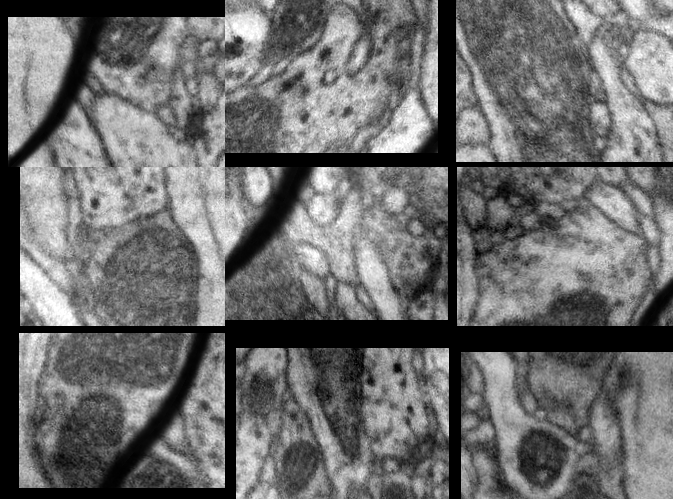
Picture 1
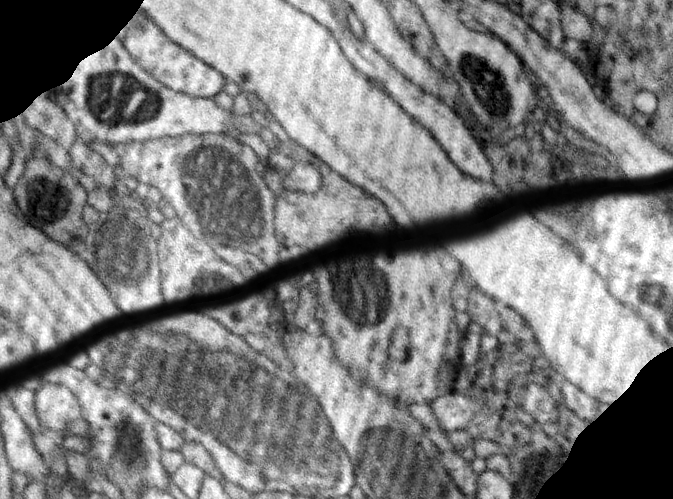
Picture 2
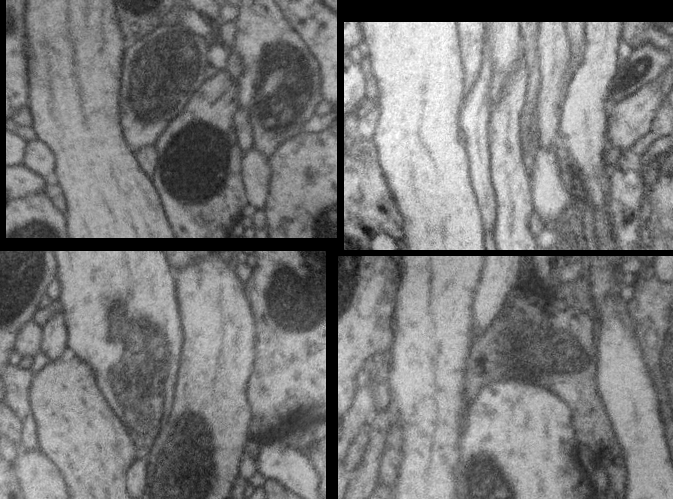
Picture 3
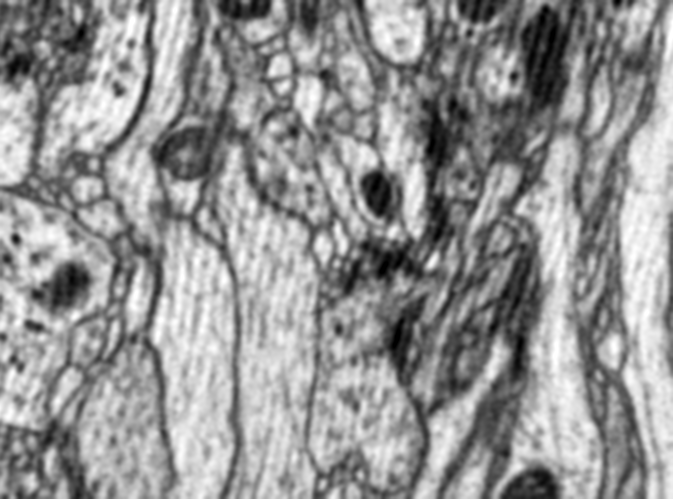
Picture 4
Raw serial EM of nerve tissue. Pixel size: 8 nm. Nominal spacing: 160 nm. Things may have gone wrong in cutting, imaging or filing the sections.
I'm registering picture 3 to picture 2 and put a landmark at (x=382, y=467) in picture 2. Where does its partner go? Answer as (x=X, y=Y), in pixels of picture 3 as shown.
(x=176, y=441)

